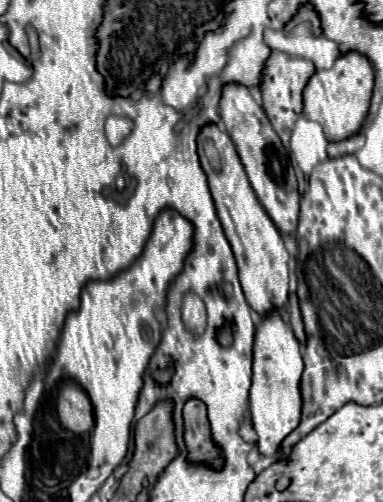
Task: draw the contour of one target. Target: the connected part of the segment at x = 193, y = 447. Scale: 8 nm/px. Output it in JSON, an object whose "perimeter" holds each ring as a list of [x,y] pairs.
{"perimeter":[[[188,400],[184,406],[184,424],[186,424],[186,446],[188,458],[194,462],[206,462],[216,468],[222,466],[220,452],[210,440],[210,426],[206,418],[206,406],[200,400]]]}

